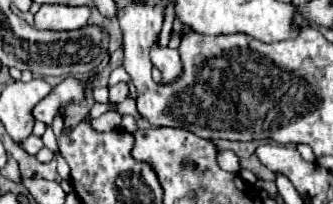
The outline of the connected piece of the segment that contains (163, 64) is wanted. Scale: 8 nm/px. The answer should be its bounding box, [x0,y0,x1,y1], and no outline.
[151,39,181,83]

